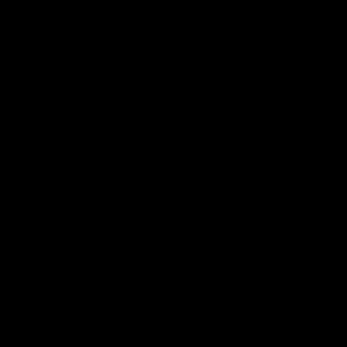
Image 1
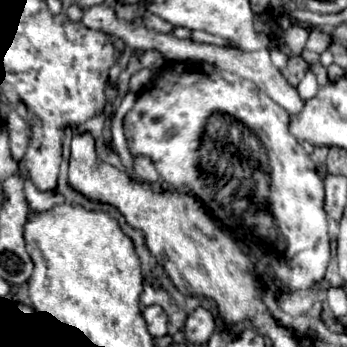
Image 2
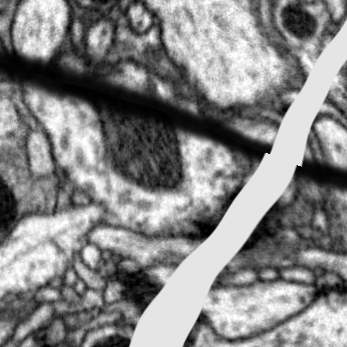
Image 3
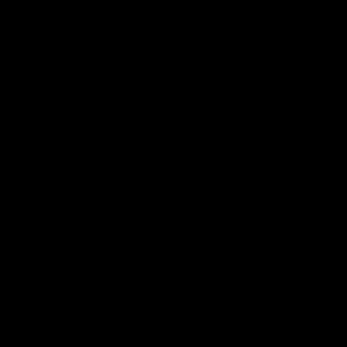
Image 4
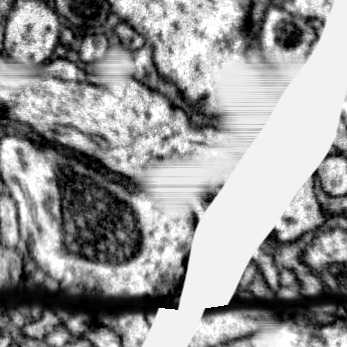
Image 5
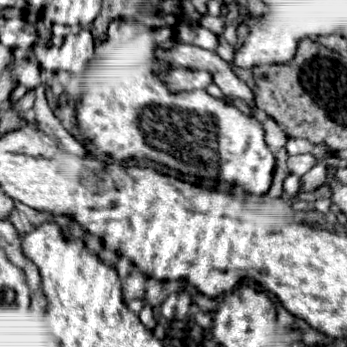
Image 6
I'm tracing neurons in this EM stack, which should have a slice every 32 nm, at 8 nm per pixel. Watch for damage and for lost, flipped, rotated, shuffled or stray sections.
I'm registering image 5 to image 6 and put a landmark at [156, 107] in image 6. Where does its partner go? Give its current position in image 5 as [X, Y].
[118, 257]

